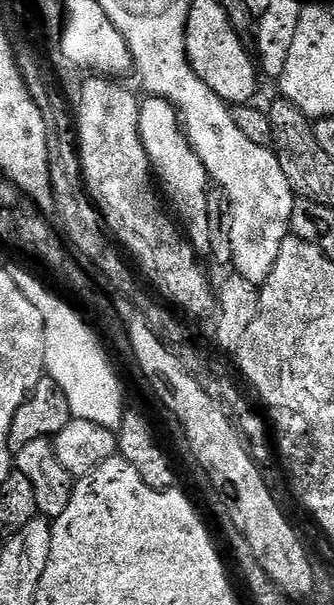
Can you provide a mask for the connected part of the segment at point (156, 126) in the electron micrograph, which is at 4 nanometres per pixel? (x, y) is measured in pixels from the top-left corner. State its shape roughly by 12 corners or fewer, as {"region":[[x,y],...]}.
{"region":[[144,98],[139,132],[191,246],[209,252],[209,176],[169,101]]}

